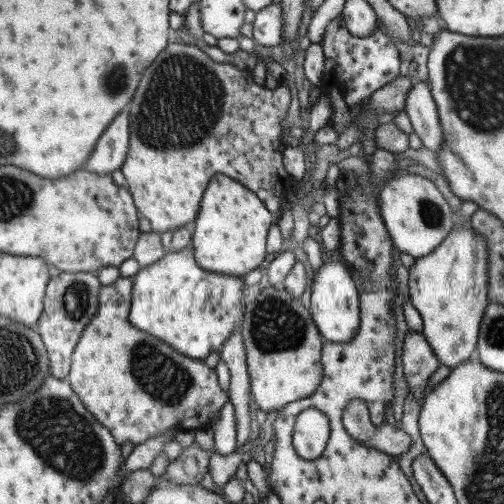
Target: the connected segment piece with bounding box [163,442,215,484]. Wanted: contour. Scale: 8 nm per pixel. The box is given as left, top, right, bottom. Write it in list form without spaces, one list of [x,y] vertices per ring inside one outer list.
[[[193,442],[170,461],[163,475],[173,483],[198,484],[206,473],[209,458],[214,452],[215,450],[201,449],[197,442]]]

